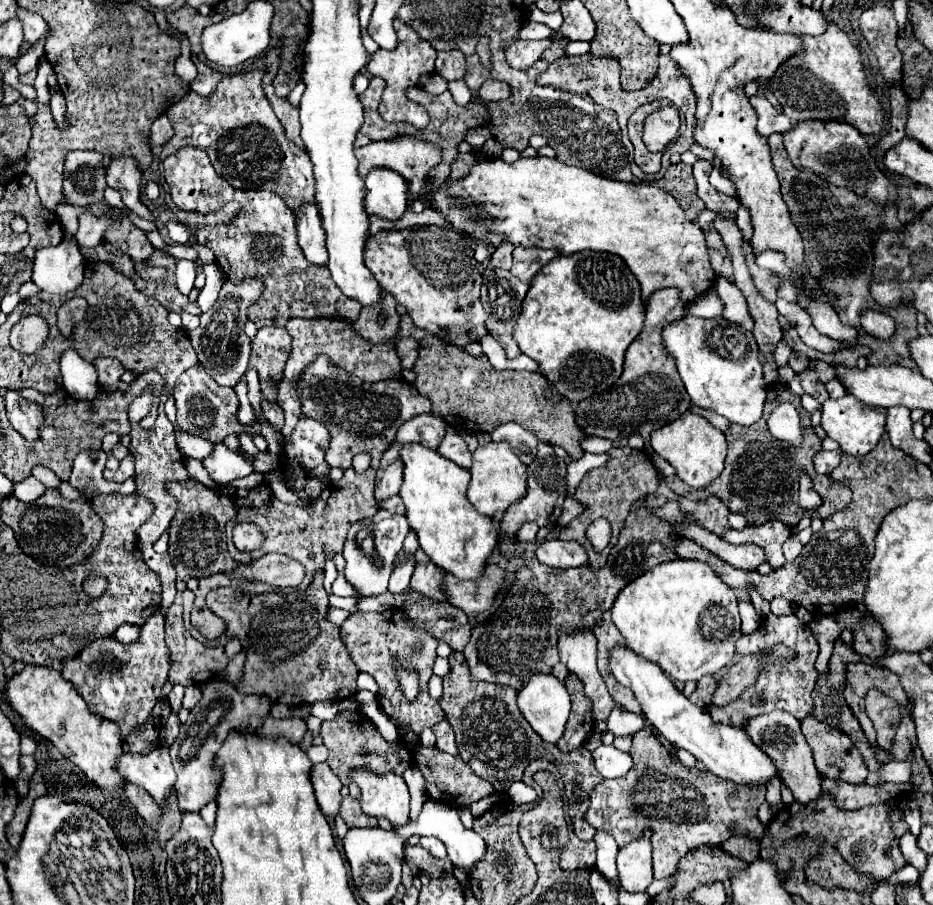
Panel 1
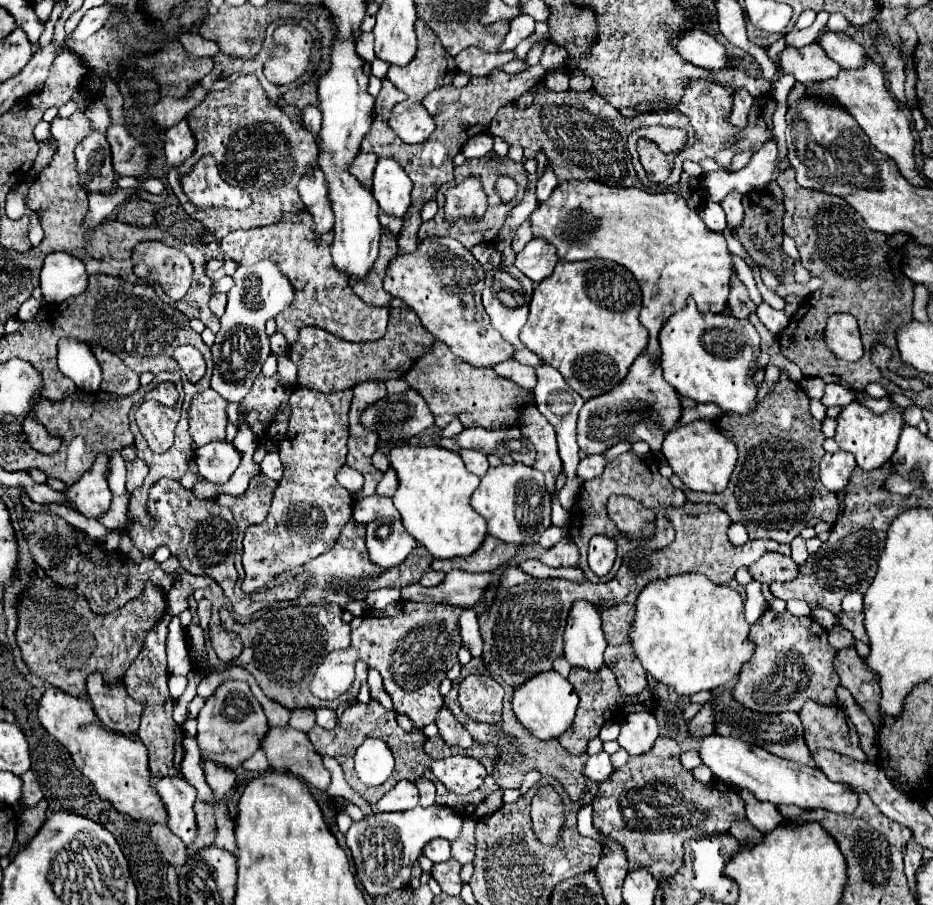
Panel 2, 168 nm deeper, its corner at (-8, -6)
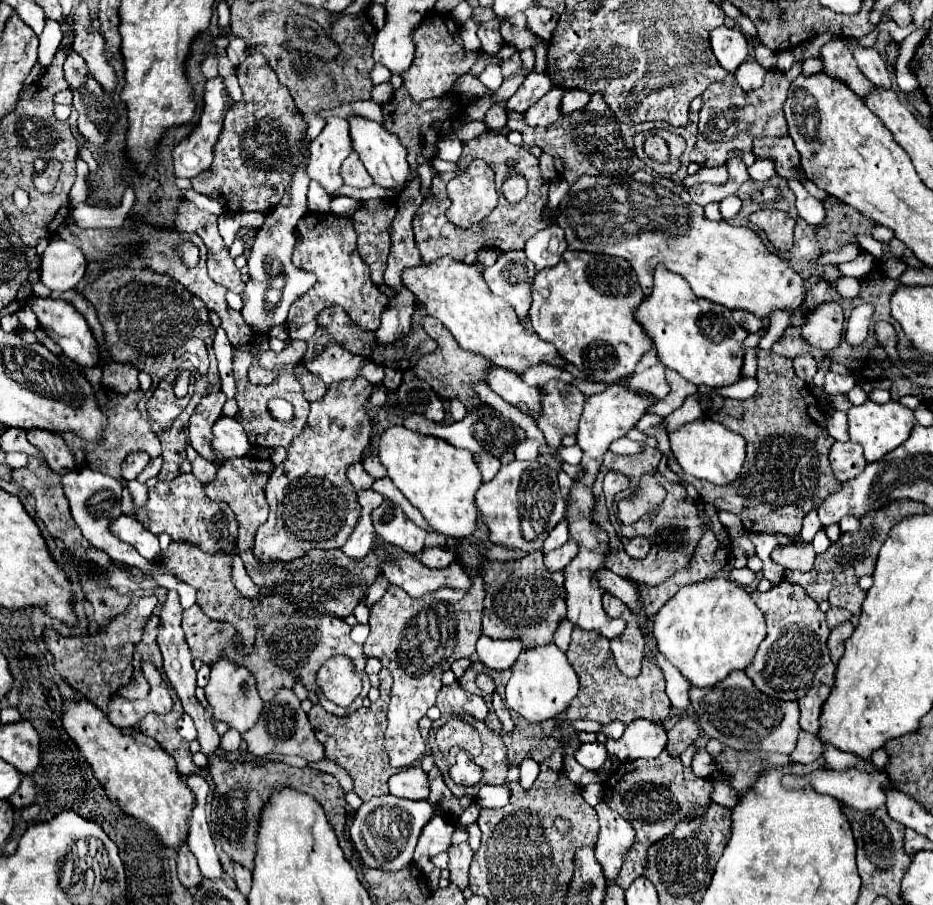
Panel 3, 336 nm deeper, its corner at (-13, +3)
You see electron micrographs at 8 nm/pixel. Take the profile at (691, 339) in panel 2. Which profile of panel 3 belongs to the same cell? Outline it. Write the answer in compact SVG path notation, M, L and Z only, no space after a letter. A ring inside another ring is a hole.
M663 265L655 267L653 293L643 299L635 317L653 339L659 361L665 367L677 371L687 381L721 389L737 383L743 377L743 341L749 335L747 329L743 329L731 317L727 307L695 297L689 283Z

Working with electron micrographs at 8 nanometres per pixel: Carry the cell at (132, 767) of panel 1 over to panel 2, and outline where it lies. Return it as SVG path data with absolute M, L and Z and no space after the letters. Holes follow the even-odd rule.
M160 778L154 786L166 804L168 828L186 846L190 846L198 834L196 814L194 814L196 788L180 778Z

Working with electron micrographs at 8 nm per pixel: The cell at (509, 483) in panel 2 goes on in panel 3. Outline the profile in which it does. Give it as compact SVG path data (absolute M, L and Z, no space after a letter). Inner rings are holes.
M513 461L501 465L497 475L483 483L475 493L477 509L483 523L489 527L489 539L509 549L523 549L527 553L539 551L545 537L565 517L565 503L559 493L557 473L537 461Z

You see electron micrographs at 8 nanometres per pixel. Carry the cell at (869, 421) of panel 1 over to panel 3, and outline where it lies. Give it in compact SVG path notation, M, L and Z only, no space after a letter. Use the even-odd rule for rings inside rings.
M867 399L863 405L851 407L847 411L847 419L849 419L849 439L863 447L867 463L873 463L873 461L881 459L883 455L887 455L889 451L899 447L903 441L907 441L907 437L911 433L911 427L915 425L913 411L903 407L899 401L875 403L875 401Z

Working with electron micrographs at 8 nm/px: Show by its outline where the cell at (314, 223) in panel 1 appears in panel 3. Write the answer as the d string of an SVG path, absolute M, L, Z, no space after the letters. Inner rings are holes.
M327 117L325 129L309 145L309 179L317 181L329 197L343 187L339 167L353 151L349 139L349 123L341 117Z

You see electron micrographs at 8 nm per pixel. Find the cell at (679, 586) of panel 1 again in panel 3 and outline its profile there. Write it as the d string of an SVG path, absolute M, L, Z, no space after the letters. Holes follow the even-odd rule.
M715 577L685 585L653 617L651 635L657 651L675 665L681 675L695 687L711 687L735 669L745 669L759 643L765 639L765 617L751 601L745 587Z

